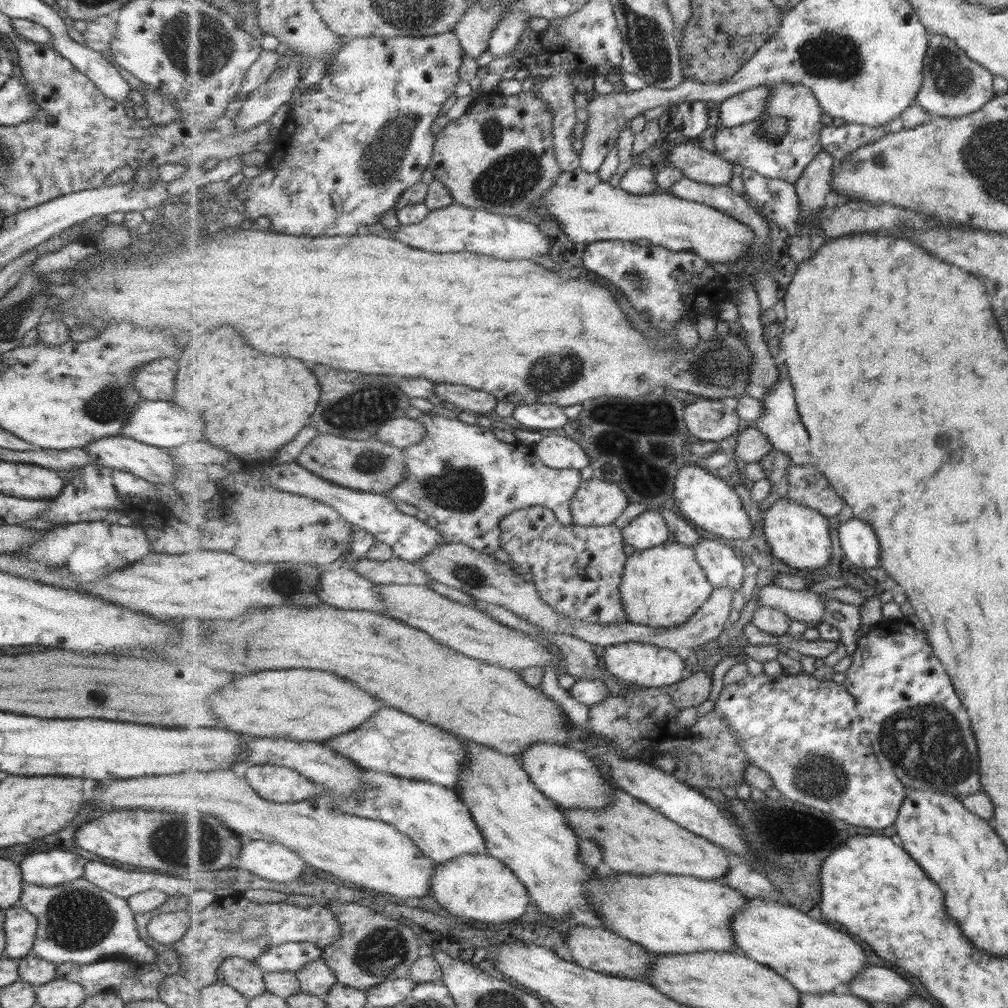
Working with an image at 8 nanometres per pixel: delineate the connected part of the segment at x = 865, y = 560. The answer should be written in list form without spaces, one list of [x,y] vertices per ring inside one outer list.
[[[856,517],[848,520],[839,527],[838,537],[840,545],[845,551],[845,555],[849,562],[859,566],[860,568],[878,568],[881,566],[879,538],[877,538],[873,532],[875,532],[875,530],[873,530],[869,524],[865,524],[863,520],[857,519]]]

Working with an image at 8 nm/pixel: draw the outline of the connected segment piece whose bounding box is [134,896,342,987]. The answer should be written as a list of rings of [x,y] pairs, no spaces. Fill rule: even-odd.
[[[241,896],[210,899],[209,904],[188,902],[182,897],[169,897],[157,908],[143,914],[135,914],[135,930],[138,937],[157,955],[160,962],[170,965],[185,981],[199,981],[202,987],[220,982],[219,968],[227,957],[241,957],[256,962],[256,958],[270,946],[290,942],[313,942],[325,949],[342,936],[342,924],[334,910],[323,903],[304,907],[290,902],[261,903],[245,900]],[[182,909],[188,915],[188,929],[171,945],[157,944],[146,931],[150,918],[165,912]]]

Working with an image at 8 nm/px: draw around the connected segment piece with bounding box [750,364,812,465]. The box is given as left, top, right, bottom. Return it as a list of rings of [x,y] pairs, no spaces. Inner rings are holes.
[[[779,366],[781,380],[778,380],[768,392],[768,395],[762,400],[766,408],[765,414],[750,424],[758,428],[767,438],[770,439],[775,450],[784,452],[791,457],[793,463],[798,465],[809,465],[812,462],[811,444],[809,444],[809,432],[801,422],[797,404],[795,404],[795,390],[789,382],[789,372],[787,366]]]

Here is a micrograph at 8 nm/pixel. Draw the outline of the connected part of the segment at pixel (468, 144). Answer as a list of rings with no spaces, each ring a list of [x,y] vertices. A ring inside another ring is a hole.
[[[521,91],[516,95],[501,95],[499,92],[493,92],[490,94],[480,94],[475,99],[471,108],[467,111],[467,114],[461,116],[457,120],[448,121],[448,124],[435,135],[436,141],[434,146],[434,157],[430,164],[430,170],[432,176],[436,180],[440,180],[451,191],[455,203],[462,204],[463,206],[469,206],[471,208],[483,208],[483,210],[489,210],[489,212],[495,212],[495,214],[505,215],[508,212],[508,216],[519,215],[523,216],[525,212],[534,210],[540,206],[542,202],[542,196],[546,196],[549,189],[558,181],[558,178],[562,176],[562,168],[557,158],[555,158],[555,146],[554,146],[554,110],[551,110],[550,104],[541,97],[535,91]]]

